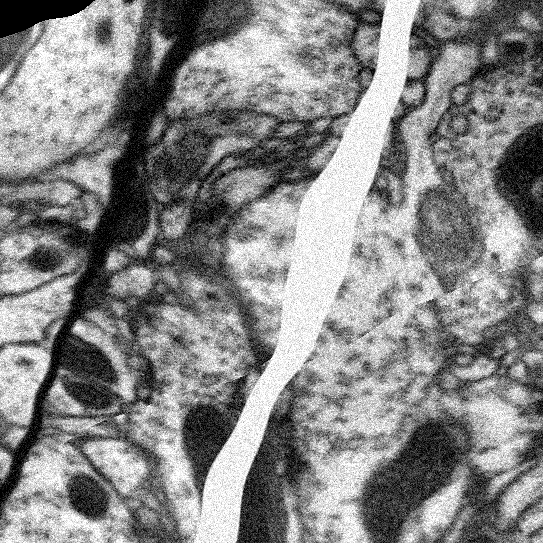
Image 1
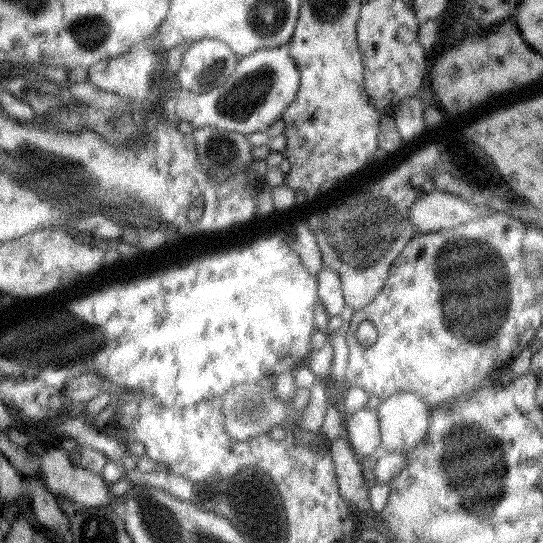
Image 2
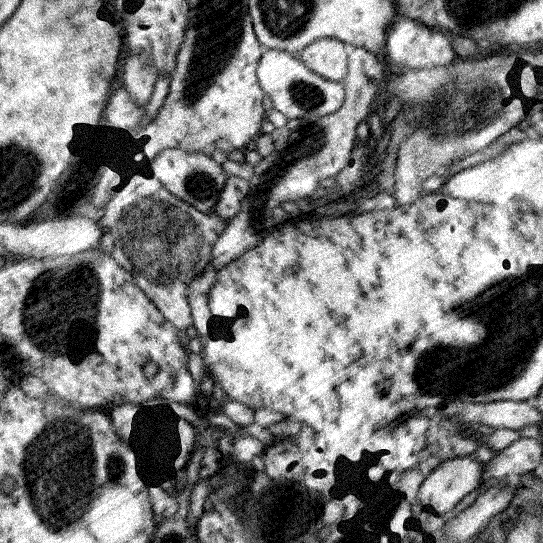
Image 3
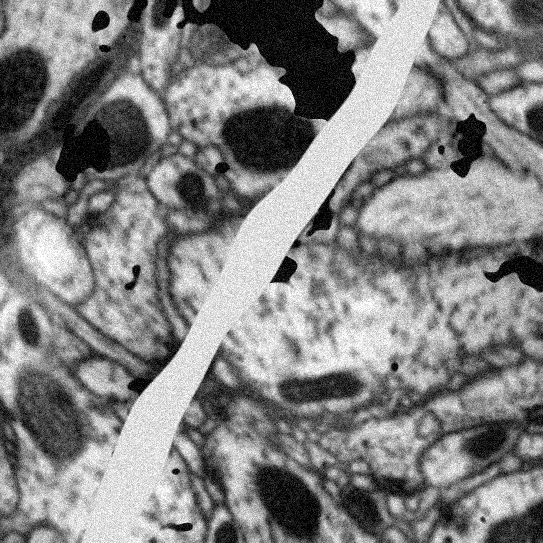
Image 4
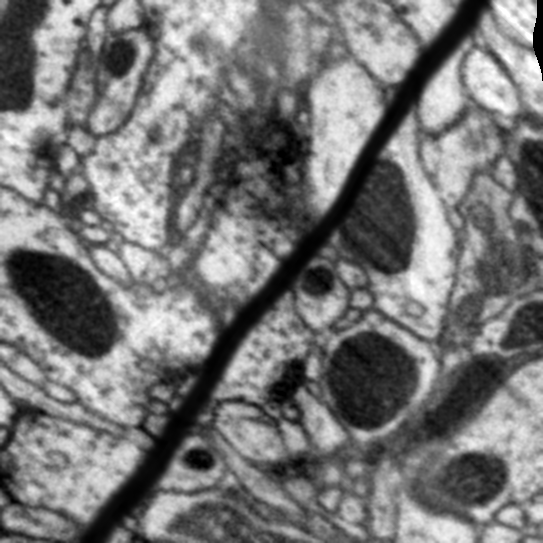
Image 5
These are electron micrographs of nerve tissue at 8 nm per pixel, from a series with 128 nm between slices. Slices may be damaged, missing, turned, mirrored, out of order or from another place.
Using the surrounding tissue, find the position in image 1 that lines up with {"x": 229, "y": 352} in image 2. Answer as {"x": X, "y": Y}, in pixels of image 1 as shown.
{"x": 415, "y": 252}

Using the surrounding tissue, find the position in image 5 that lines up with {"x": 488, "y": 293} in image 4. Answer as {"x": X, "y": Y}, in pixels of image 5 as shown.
{"x": 264, "y": 77}

